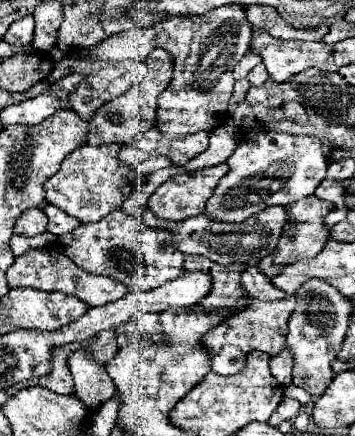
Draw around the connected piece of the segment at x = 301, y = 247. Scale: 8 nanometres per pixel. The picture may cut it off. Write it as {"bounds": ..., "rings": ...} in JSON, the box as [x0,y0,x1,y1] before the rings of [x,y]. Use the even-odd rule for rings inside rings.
{"bounds":[259,196,333,278],"rings":[[[307,196],[307,198],[301,198],[301,202],[293,202],[293,206],[287,206],[289,222],[293,222],[293,226],[285,228],[285,234],[281,234],[281,238],[279,238],[279,240],[285,242],[285,248],[275,250],[273,254],[265,256],[259,262],[259,270],[267,278],[273,278],[275,274],[279,274],[283,266],[293,264],[293,262],[303,260],[303,258],[313,258],[323,250],[323,246],[325,246],[325,242],[329,240],[329,234],[331,234],[331,228],[325,226],[325,216],[329,214],[329,206],[333,206],[333,204],[327,202],[327,200],[319,200],[317,196]]]}

